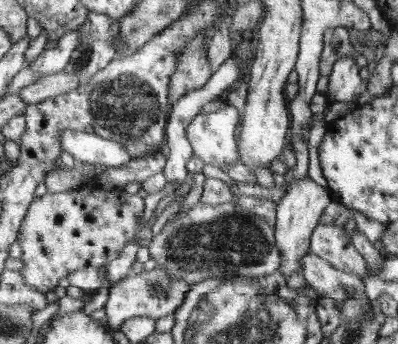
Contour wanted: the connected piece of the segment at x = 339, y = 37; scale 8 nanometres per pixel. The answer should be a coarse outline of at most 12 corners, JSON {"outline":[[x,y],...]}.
{"outline":[[347,27],[327,29],[320,75],[331,76],[336,62],[353,56],[362,71],[367,60],[349,41]]}

